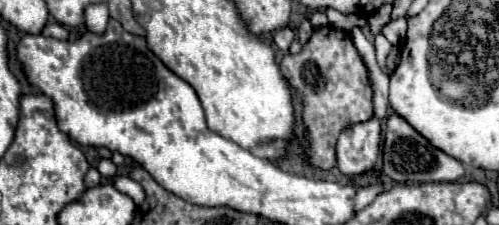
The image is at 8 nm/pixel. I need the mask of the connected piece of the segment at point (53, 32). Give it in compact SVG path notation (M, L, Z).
M47 24L41 34L45 34L45 38L67 38L67 30L61 24Z

